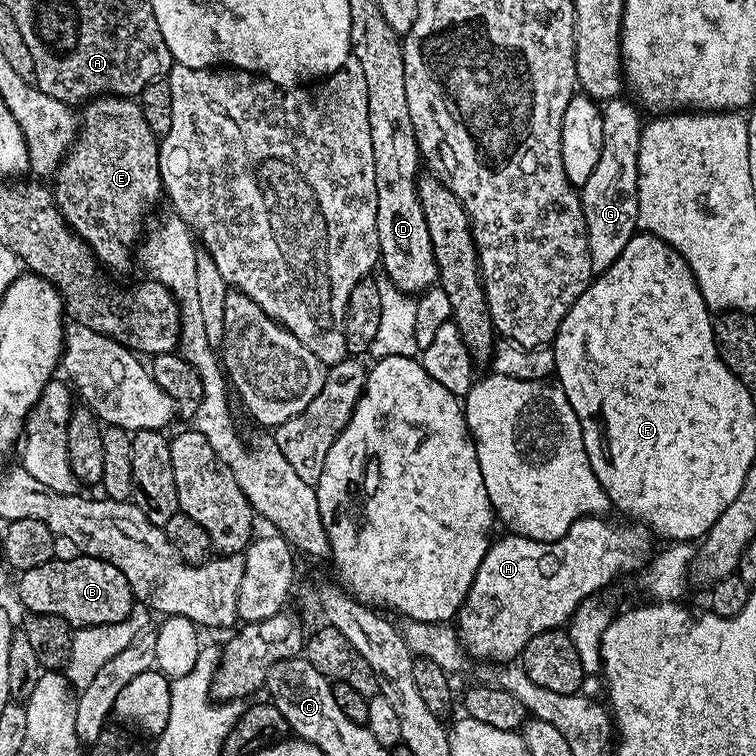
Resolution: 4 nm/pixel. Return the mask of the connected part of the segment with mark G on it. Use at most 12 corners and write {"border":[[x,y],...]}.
{"border":[[631,99],[603,105],[602,154],[579,189],[593,269],[638,225],[642,119]]}

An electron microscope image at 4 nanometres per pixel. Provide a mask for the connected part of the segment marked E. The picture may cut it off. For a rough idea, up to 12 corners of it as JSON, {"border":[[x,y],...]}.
{"border":[[139,103],[83,105],[58,210],[112,272],[162,200]]}

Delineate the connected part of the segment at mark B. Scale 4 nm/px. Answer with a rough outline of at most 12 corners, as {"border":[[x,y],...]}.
{"border":[[81,554],[19,573],[28,612],[73,629],[134,607],[118,566]]}

